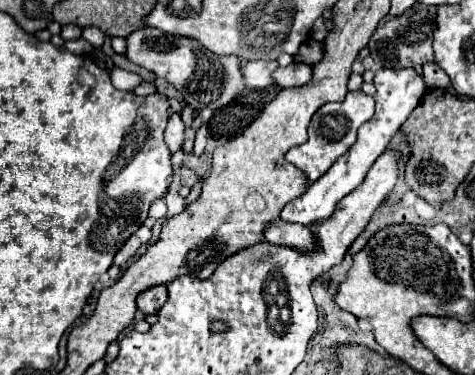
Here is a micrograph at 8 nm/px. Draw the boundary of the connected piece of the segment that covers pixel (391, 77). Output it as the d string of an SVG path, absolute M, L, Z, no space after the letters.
M381 68L375 72L375 80L373 80L377 92L375 92L375 114L369 122L365 122L365 126L361 126L357 142L351 146L351 150L347 150L331 168L329 174L325 174L325 178L319 178L317 182L311 182L307 186L307 190L295 198L293 202L289 202L283 210L281 210L281 220L285 222L299 222L305 226L311 226L317 220L325 220L333 214L335 210L335 202L339 202L345 194L349 194L355 186L359 186L367 174L367 170L371 168L371 164L385 152L389 140L397 134L399 126L409 118L409 114L415 110L415 106L419 104L423 92L425 92L425 80L421 74L415 72L415 68L397 68L397 70L389 70L389 68Z

